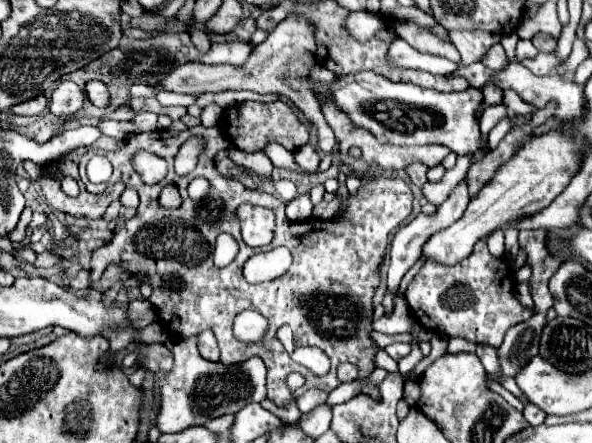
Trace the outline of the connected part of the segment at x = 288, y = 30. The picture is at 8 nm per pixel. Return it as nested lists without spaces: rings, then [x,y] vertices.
[[[290,16],[288,20],[280,22],[268,34],[268,38],[252,50],[252,56],[246,60],[246,64],[242,66],[232,66],[232,64],[204,66],[204,64],[188,62],[172,70],[166,78],[162,78],[156,84],[156,90],[180,92],[180,94],[204,94],[204,92],[222,92],[222,90],[252,90],[258,94],[276,94],[278,92],[278,96],[294,102],[296,108],[302,110],[304,116],[318,128],[318,148],[322,152],[336,152],[334,132],[326,124],[316,96],[312,94],[308,84],[304,84],[304,76],[308,76],[310,68],[316,64],[314,48],[316,48],[314,26],[300,16]]]

